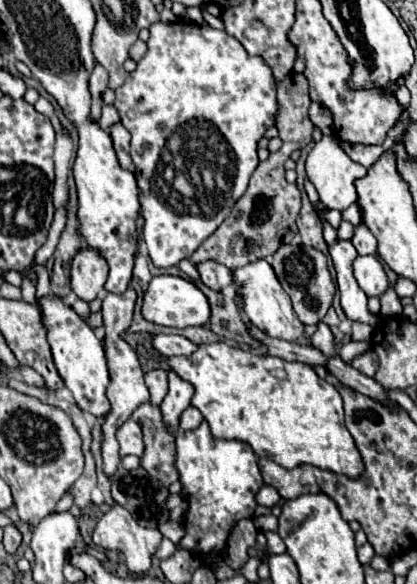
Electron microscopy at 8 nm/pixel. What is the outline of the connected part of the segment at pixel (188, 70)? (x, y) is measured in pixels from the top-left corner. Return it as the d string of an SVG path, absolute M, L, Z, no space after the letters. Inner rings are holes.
M158 22L158 24L152 24L150 26L150 40L148 40L148 52L144 54L144 58L138 62L136 70L128 74L126 82L116 90L116 100L114 100L114 108L118 110L120 114L120 122L122 126L132 134L132 148L130 148L130 154L132 154L132 160L134 160L134 166L136 166L136 176L138 176L138 188L140 188L140 214L144 218L144 228L142 228L142 238L148 246L148 254L150 254L150 260L154 266L158 268L170 268L170 266L178 266L184 258L190 258L198 246L214 234L214 230L226 220L226 216L230 214L232 206L236 204L236 200L244 194L246 186L248 186L248 180L252 176L252 172L256 170L256 166L260 164L258 160L258 142L260 138L264 136L264 132L274 126L274 118L276 118L276 88L274 88L274 80L272 80L272 72L270 68L262 62L262 58L258 56L250 56L244 46L228 36L226 32L222 30L214 30L210 28L208 24L192 24L192 22L170 22L170 24L164 24L164 22ZM176 174L182 176L180 180L184 190L178 190L176 188Z

